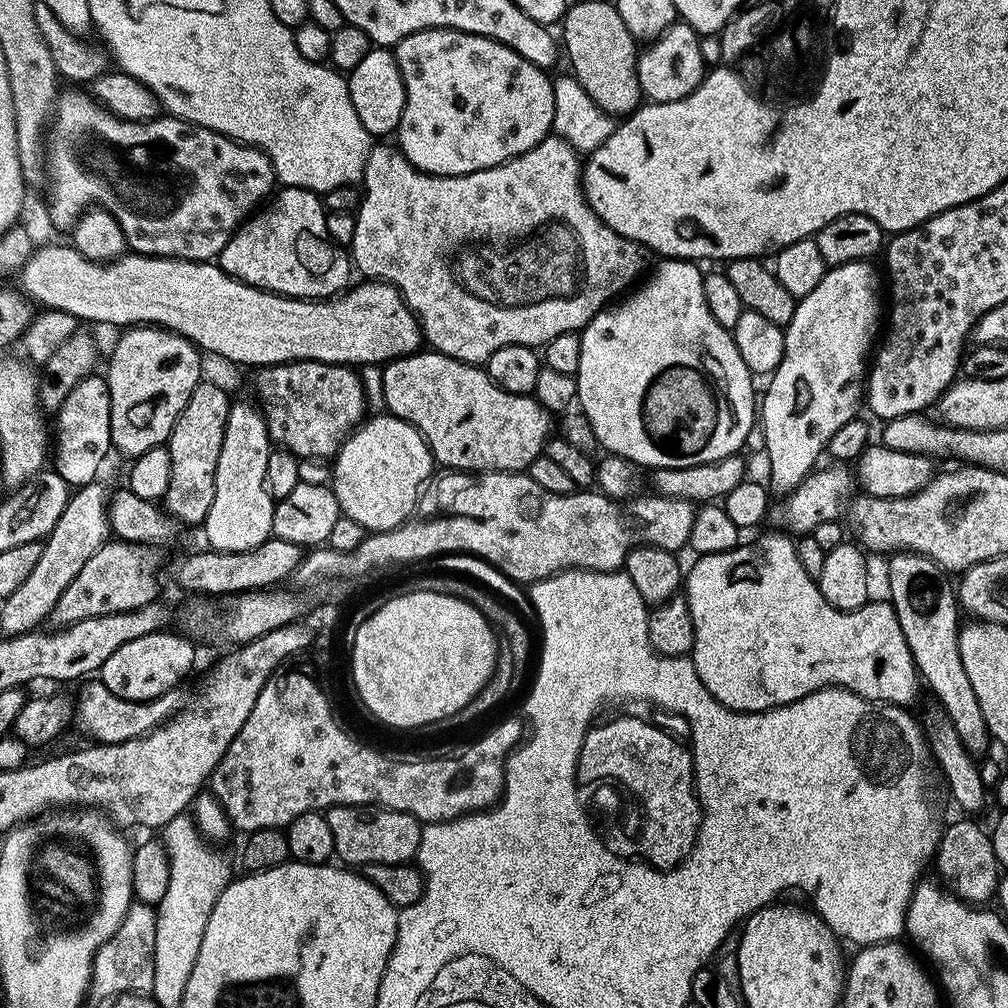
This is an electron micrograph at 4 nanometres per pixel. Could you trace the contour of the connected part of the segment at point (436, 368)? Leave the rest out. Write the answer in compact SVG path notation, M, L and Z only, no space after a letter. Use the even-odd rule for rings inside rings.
M417 350L412 353L411 356L401 356L398 360L390 360L387 364L383 365L382 372L384 372L384 404L389 413L393 416L397 416L399 420L405 420L406 423L412 424L415 426L420 433L424 435L424 440L428 444L428 449L432 451L432 459L435 461L437 465L445 464L443 467L448 470L459 470L462 472L523 472L527 470L530 466L530 462L534 462L534 458L538 458L542 455L544 451L544 445L548 443L550 439L550 431L548 432L548 427L551 426L553 417L550 415L549 411L543 407L536 400L535 395L523 396L522 394L510 394L506 390L502 390L499 386L494 383L491 378L488 377L487 371L483 367L477 366L475 364L464 364L460 360L455 360L454 358L450 358L446 354L442 354L441 352L437 352L435 350L427 350L428 352L424 352L425 350Z

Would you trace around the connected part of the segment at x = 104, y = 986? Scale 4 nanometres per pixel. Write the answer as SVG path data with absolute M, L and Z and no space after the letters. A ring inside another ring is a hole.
M135 901L128 908L122 926L101 946L92 963L90 994L94 998L115 999L127 992L151 993L154 984L154 938L157 936L156 911L151 903Z

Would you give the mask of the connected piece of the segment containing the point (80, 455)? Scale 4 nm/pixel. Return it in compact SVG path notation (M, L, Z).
M93 374L86 377L70 394L66 397L66 402L62 402L60 411L55 413L56 428L54 424L54 460L56 464L54 470L63 478L69 486L83 486L93 483L100 472L100 467L104 464L108 452L112 448L112 439L110 438L110 390L108 381L103 375Z

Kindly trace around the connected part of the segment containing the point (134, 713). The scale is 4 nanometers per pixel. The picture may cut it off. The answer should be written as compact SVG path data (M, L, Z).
M99 682L83 685L84 693L74 704L74 724L80 727L91 739L98 744L117 744L127 740L137 740L140 736L145 736L147 732L154 728L159 728L161 724L167 722L171 716L176 715L182 707L180 692L173 690L162 694L153 700L127 700L117 698L113 692L106 690L106 686Z

